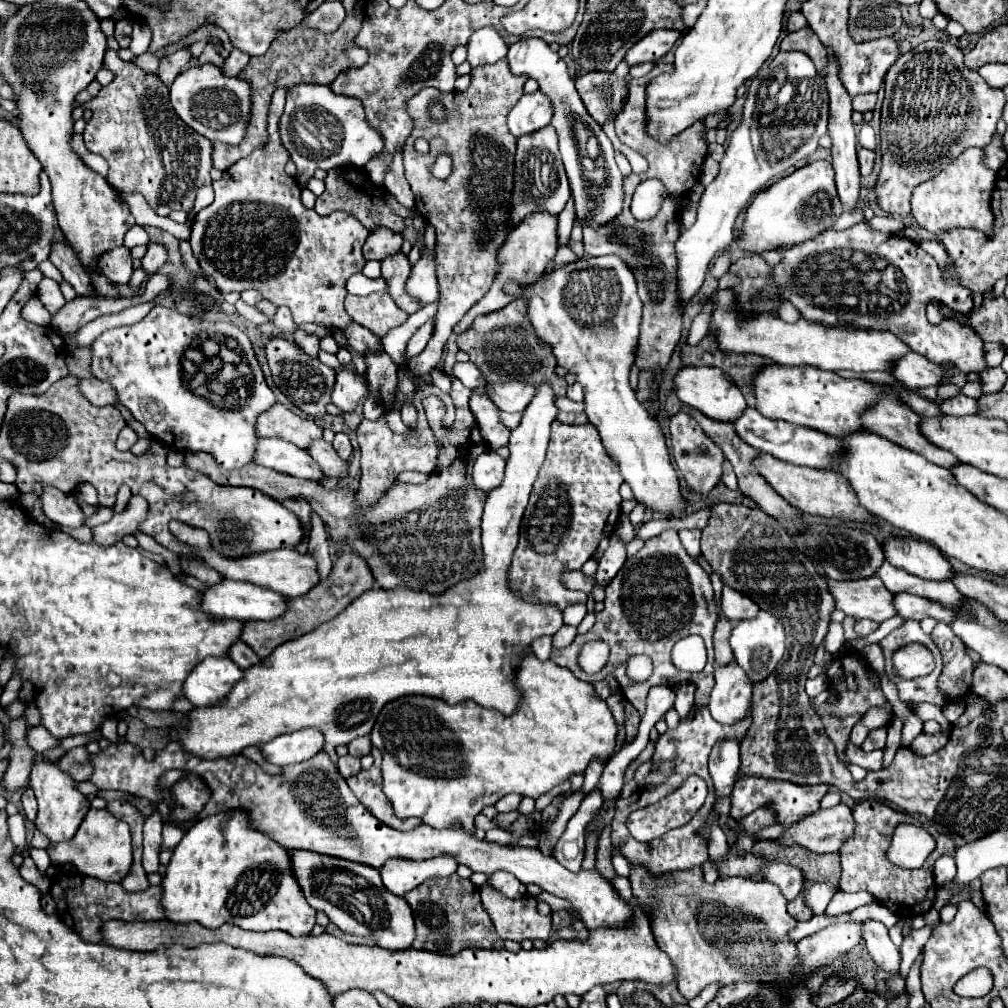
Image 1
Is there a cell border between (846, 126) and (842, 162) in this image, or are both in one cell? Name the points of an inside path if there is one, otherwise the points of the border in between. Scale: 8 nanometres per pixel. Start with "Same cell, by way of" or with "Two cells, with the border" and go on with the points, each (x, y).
Same cell, by way of (841, 144)

